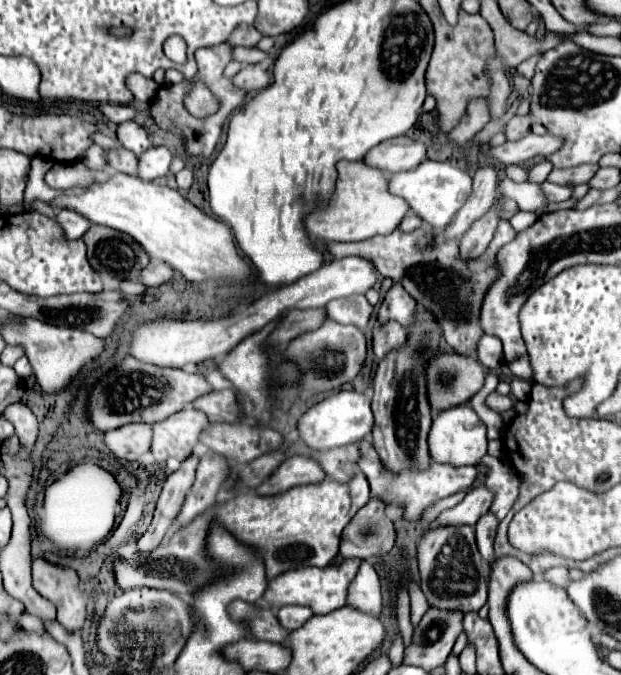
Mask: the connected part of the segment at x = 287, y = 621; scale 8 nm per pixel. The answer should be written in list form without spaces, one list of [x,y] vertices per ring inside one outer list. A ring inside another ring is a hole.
[[[287,604],[287,606],[281,606],[277,610],[279,622],[285,624],[285,628],[289,628],[289,630],[301,628],[311,616],[313,616],[313,610],[307,608],[307,606],[291,606],[291,604]]]

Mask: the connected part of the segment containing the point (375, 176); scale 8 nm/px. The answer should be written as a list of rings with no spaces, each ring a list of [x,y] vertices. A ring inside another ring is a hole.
[[[341,160],[337,164],[337,172],[339,188],[337,194],[333,194],[333,204],[329,204],[329,212],[317,212],[317,216],[309,216],[305,222],[309,234],[325,242],[361,242],[397,230],[411,208],[405,200],[389,192],[389,174],[365,162],[349,160]]]

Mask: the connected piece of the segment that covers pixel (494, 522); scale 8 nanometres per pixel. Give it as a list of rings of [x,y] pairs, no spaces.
[[[487,512],[485,516],[479,518],[479,522],[475,524],[475,534],[477,534],[477,546],[479,546],[479,552],[481,556],[485,558],[487,564],[493,562],[493,540],[495,540],[495,534],[497,534],[497,526],[499,526],[499,520],[495,518],[493,512]]]

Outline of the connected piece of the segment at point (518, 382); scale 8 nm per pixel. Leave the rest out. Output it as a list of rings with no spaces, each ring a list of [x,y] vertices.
[[[513,378],[513,382],[511,382],[511,394],[517,400],[527,400],[529,392],[531,392],[531,384],[529,382],[525,382],[521,378]]]

